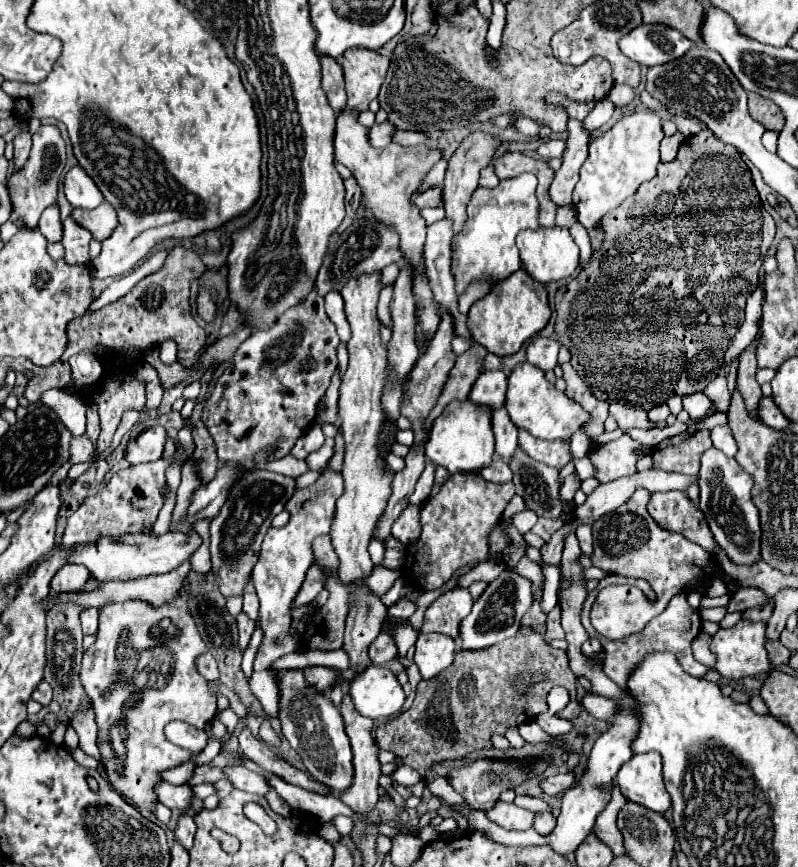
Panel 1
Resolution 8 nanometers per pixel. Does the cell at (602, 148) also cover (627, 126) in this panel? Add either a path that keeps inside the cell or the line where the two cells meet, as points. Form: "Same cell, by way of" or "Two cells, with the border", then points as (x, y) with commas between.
Same cell, by way of (608, 155)

